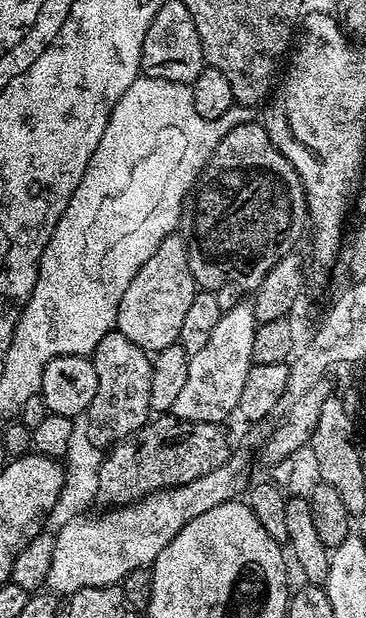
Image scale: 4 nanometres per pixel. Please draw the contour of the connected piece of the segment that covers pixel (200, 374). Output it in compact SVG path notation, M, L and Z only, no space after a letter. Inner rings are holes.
M242 300L230 310L221 312L218 318L218 327L214 329L206 347L198 350L198 354L188 357L188 369L186 370L186 383L182 391L178 393L178 399L174 402L171 415L181 422L210 422L223 425L224 419L231 412L235 413L241 400L243 383L246 382L246 374L253 365L252 350L254 334L256 333L256 315L249 301Z

